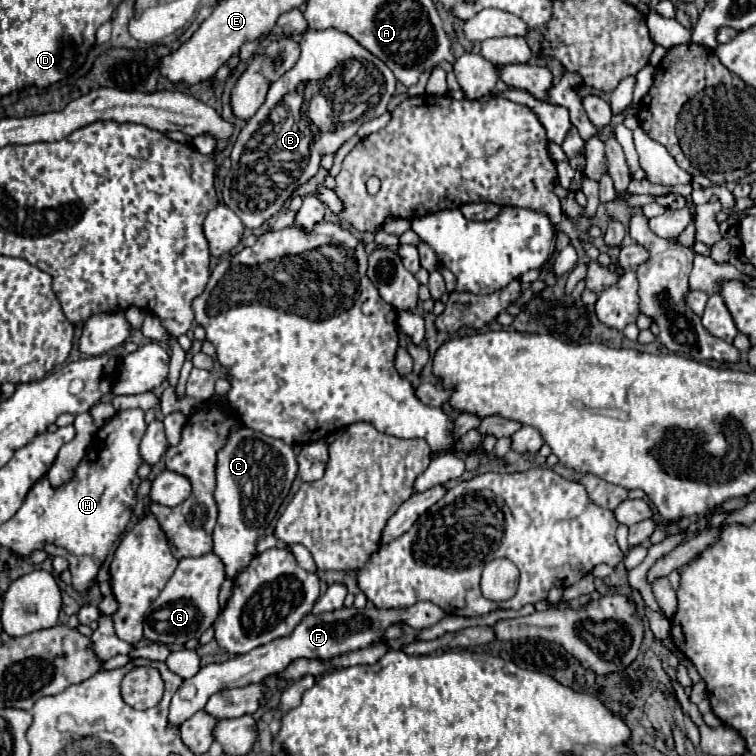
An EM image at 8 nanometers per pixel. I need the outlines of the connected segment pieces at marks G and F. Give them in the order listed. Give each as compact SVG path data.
M212 552L198 558L182 558L178 562L178 568L170 576L166 588L152 604L152 612L144 616L144 638L150 642L180 648L188 640L200 638L220 612L218 590L224 578L226 574L222 568L222 560L218 560L218 556L214 556Z
M418 602L412 608L406 608L406 612L380 610L372 604L368 604L364 610L340 608L340 610L322 612L316 616L308 614L308 616L304 616L304 620L298 624L298 628L290 636L286 636L282 640L274 640L262 648L254 648L252 652L236 656L228 662L208 664L208 666L200 668L198 674L184 680L182 686L172 696L168 724L180 726L184 720L188 720L198 710L202 710L206 706L206 700L212 694L226 690L226 688L242 688L248 684L256 684L266 676L274 676L276 672L286 668L286 664L290 664L296 658L332 658L332 656L338 656L338 654L344 654L350 650L358 650L358 648L366 648L366 646L378 642L382 638L384 630L396 622L404 622L416 630L424 630L424 628L430 628L436 622L440 622L444 616L446 614L442 612L442 608L438 608L436 604L430 604L430 602Z

